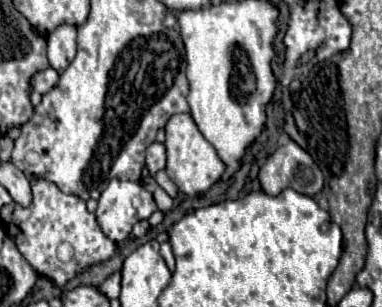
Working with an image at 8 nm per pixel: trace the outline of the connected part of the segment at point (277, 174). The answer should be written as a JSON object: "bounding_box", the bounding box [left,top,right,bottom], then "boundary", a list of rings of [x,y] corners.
{"bounding_box":[258,138,324,196],"boundary":[[[288,138],[266,158],[258,172],[258,180],[262,190],[272,196],[280,194],[284,188],[314,196],[324,184],[322,172],[312,156]]]}

